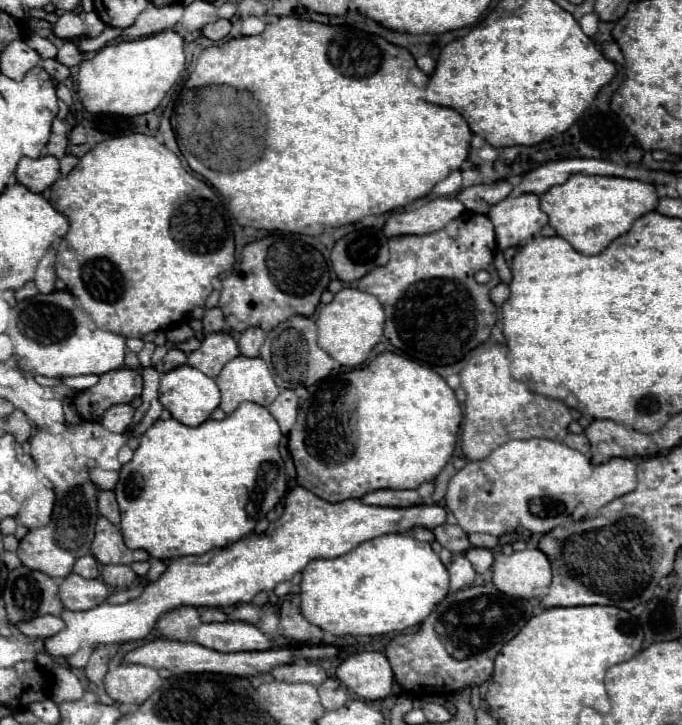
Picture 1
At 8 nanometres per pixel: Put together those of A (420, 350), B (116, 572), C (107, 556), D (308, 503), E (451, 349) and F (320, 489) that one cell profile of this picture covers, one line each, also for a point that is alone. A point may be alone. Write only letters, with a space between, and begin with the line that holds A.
A E
B
C
D
F

